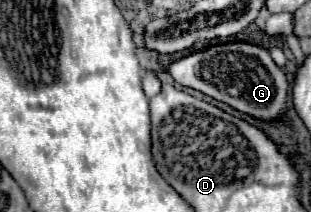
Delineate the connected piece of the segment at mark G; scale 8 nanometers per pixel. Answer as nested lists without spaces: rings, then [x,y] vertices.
[[[226,43],[190,53],[168,67],[176,83],[202,91],[234,109],[260,119],[274,119],[286,111],[288,81],[270,53],[250,43]]]

